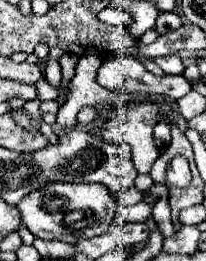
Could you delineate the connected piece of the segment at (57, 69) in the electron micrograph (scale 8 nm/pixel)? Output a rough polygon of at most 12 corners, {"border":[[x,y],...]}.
{"border":[[55,58],[45,62],[45,78],[51,86],[61,84],[61,64]]}

